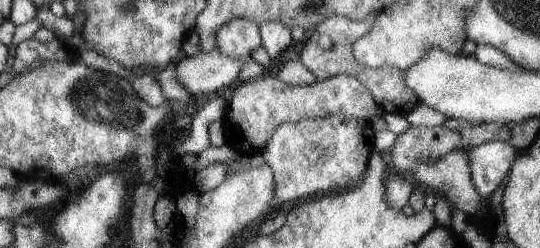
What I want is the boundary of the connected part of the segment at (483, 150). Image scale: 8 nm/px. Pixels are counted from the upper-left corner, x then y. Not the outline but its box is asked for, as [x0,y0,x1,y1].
[467,141,520,199]

